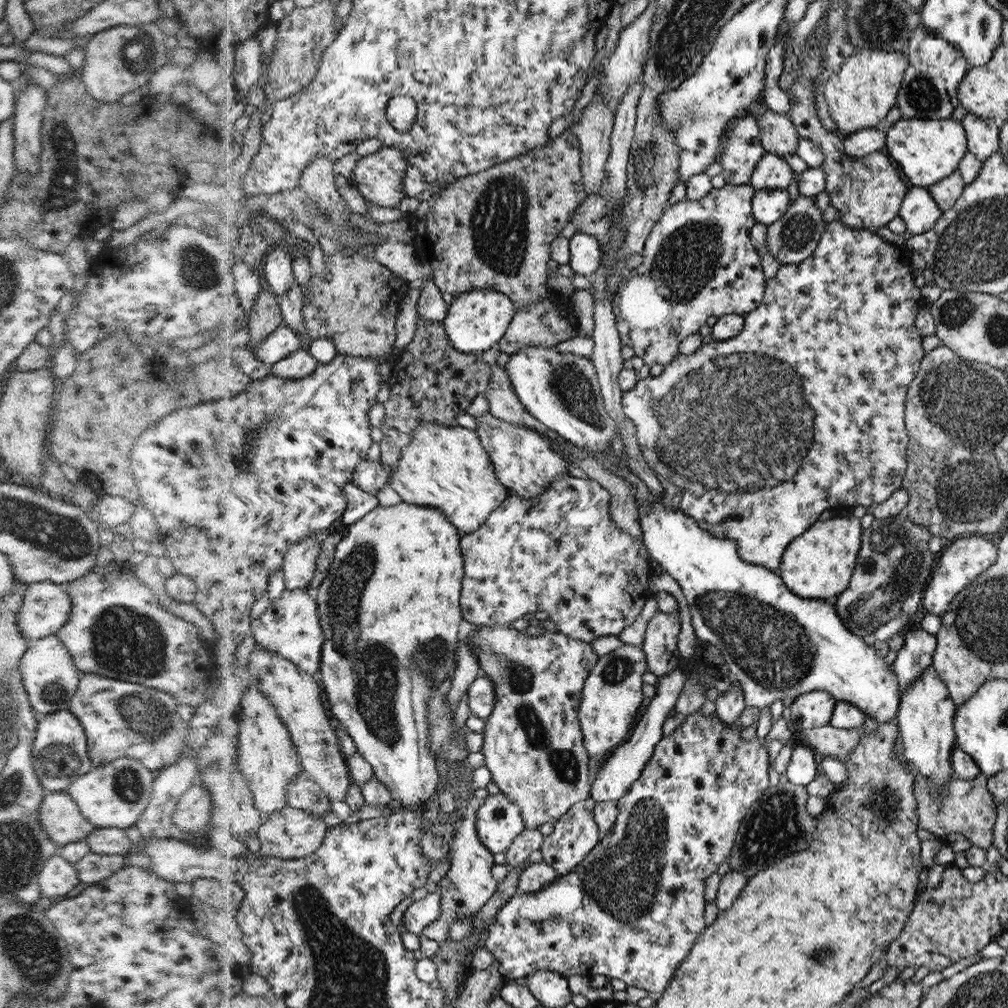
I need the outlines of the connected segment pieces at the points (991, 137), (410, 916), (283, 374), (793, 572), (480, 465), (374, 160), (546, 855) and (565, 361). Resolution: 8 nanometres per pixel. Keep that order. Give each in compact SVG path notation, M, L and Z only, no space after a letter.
M967 113L961 122L968 138L968 152L984 162L999 150L1000 126L991 118Z
M435 892L412 903L403 914L403 922L409 932L418 936L442 916L442 895Z
M302 348L293 352L288 358L277 362L269 372L280 378L301 379L314 374L320 363L322 363L321 360L311 353L310 348Z
M851 513L833 514L826 517L822 522L806 530L804 534L794 540L794 546L788 546L784 556L781 558L781 566L777 570L789 590L794 590L794 594L801 595L802 598L819 599L822 601L832 601L832 596L838 596L840 592L845 592L852 580L857 561L860 560L860 542L862 542L863 532L860 528L860 521Z
M426 422L418 427L410 442L391 476L391 485L406 502L444 510L463 536L480 529L490 513L504 504L508 492L497 478L497 470L477 431L461 425Z
M392 145L382 146L377 153L363 157L356 170L356 182L374 205L398 208L408 197L405 185L412 166L403 149Z
M592 797L577 802L564 817L553 824L553 832L544 838L540 848L543 861L553 866L558 874L563 875L573 872L599 844L600 827L596 822L596 804L597 801Z
M524 347L521 348L516 354L510 355L510 361L505 366L505 370L511 380L511 385L515 390L516 396L518 396L520 402L524 405L524 408L532 414L536 420L539 420L542 424L544 424L544 426L547 426L550 430L556 431L558 436L565 438L567 442L575 444L575 446L580 448L585 448L585 450L605 452L605 450L609 448L610 442L615 438L616 432L618 431L618 426L605 409L605 401L602 395L600 379L597 375L595 363L590 358L570 352L561 352L554 347Z

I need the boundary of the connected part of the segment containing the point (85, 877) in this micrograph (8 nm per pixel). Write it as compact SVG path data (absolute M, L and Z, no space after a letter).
M85 854L75 865L79 882L94 884L112 876L122 866L125 854Z

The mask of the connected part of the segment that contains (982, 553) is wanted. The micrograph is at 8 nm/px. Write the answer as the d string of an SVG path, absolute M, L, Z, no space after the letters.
M979 534L957 539L938 555L938 566L930 577L929 585L923 590L921 603L929 613L941 617L949 610L954 597L961 593L968 585L975 582L985 570L988 570L997 560L997 546L990 541L990 537L982 538Z

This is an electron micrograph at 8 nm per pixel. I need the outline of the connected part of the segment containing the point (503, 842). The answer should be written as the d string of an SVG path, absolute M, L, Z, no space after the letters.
M505 793L489 794L478 809L478 835L494 854L505 853L524 829L521 808Z

